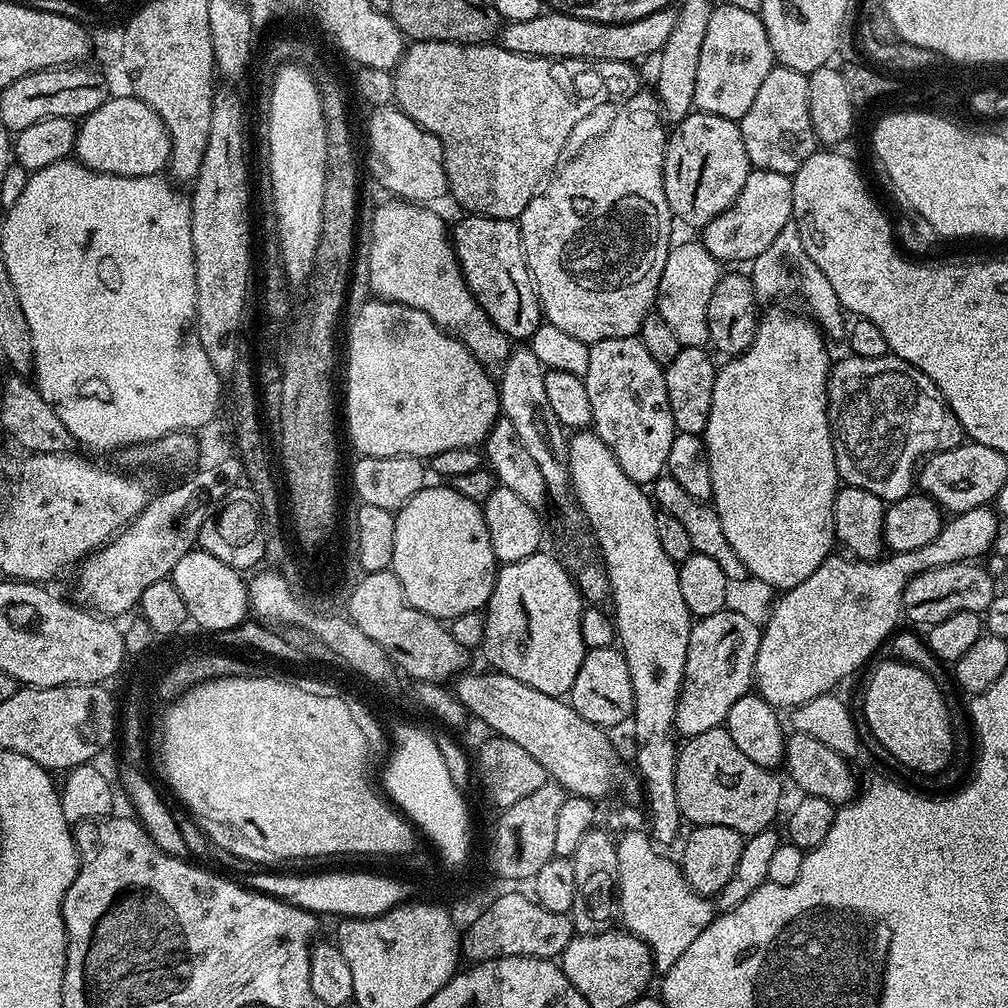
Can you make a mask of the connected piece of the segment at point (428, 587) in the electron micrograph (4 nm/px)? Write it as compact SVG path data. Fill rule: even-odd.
M451 486L445 488L428 488L421 487L418 494L414 494L414 498L410 498L410 502L406 502L406 506L395 513L396 529L394 530L394 558L392 559L391 571L395 572L398 582L402 582L402 590L406 594L406 598L417 608L426 614L430 614L436 620L441 622L451 622L458 614L470 614L471 612L481 611L487 605L490 594L494 590L494 582L498 571L498 561L494 550L490 546L490 534L486 530L486 522L481 505L475 500L466 498L462 494L458 494L458 490Z

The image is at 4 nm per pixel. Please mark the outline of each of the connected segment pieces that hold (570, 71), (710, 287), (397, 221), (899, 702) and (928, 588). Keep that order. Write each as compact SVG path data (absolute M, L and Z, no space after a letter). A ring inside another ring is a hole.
M418 40L409 43L404 49L400 63L394 69L392 91L398 107L404 111L418 126L422 126L430 134L434 134L444 147L444 169L448 179L448 191L451 199L456 199L468 214L489 216L495 220L519 221L522 210L532 201L542 185L557 171L561 163L560 155L568 144L576 124L580 124L595 108L608 104L611 100L627 101L629 96L641 91L640 76L636 73L637 65L626 62L606 62L605 60L547 60L541 56L523 56L501 48L495 43L487 44L455 44L445 40Z
M688 240L685 244L676 242L669 247L666 266L662 266L662 278L658 282L654 312L668 323L681 348L704 348L709 343L706 310L721 275L721 261L716 260L703 243Z
M388 198L373 214L372 233L366 243L369 256L369 293L378 300L389 300L391 304L405 304L414 310L422 310L422 314L426 314L437 326L462 342L489 376L498 378L506 366L506 358L510 358L513 341L502 330L498 330L494 322L490 322L486 310L478 306L474 294L466 286L460 263L456 260L456 252L452 248L449 225L444 225L443 218L434 209L432 206L409 204L399 198Z
M888 658L873 670L864 692L862 714L870 722L871 739L916 772L940 772L952 760L952 720L936 679L918 666Z
M976 562L938 566L918 574L908 583L904 591L903 615L916 624L931 626L950 618L950 614L959 612L987 613L990 602L998 594L998 587L992 579L993 573L987 567L979 568Z

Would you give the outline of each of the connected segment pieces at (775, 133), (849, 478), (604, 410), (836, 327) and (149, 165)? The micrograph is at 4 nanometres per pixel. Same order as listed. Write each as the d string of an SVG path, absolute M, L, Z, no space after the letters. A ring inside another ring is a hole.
M774 66L758 89L750 110L738 121L748 163L753 169L774 170L774 174L795 176L796 172L817 151L818 141L810 122L810 86L805 73Z
M851 354L845 357L845 360L831 365L828 377L828 421L832 427L837 477L847 487L870 490L870 494L882 501L900 500L913 491L921 461L935 452L965 443L964 431L938 386L934 386L922 370L910 366L910 362L891 354L882 358L862 358Z
M636 336L606 338L591 345L590 366L583 378L590 398L591 427L610 446L626 478L648 486L665 475L677 430L674 414L670 414L664 368L650 358L646 346Z
M788 221L770 246L751 261L750 268L752 284L761 299L768 298L772 300L770 302L780 302L782 298L798 296L804 302L807 315L819 324L825 337L840 341L845 337L846 316L838 302L838 296L834 294L833 287L822 274L822 270L815 266L806 248L802 246L801 234L795 221Z
M134 95L115 96L105 100L102 106L98 106L98 110L79 121L74 149L75 159L88 168L93 168L95 172L115 176L155 176L163 173L172 147L162 118L158 118L158 114L154 114L154 110L146 106L146 102Z

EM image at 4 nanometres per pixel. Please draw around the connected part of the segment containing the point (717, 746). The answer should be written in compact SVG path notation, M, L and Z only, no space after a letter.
M724 726L689 736L683 743L676 753L676 801L681 817L687 823L689 820L689 825L730 826L730 830L738 830L745 838L773 827L772 819L780 812L780 780L773 769L750 762L750 758L734 746L734 738L730 738Z

